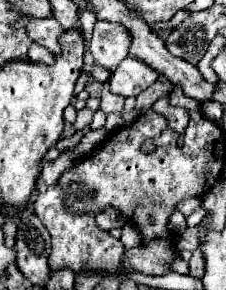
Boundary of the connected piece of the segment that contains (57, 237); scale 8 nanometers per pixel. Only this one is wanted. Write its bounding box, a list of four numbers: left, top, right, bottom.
[34,184,124,272]

